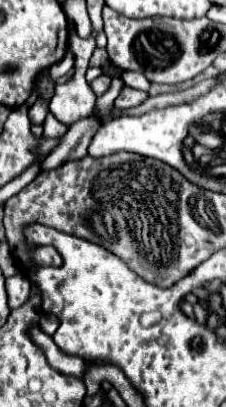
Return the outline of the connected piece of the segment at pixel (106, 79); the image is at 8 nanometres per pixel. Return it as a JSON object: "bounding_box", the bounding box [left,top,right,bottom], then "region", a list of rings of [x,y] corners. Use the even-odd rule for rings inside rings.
{"bounding_box":[89,75,111,95],"region":[[[99,75],[99,77],[97,77],[95,81],[91,81],[89,85],[91,85],[91,89],[93,89],[95,95],[103,95],[103,93],[109,89],[109,85],[111,85],[111,77],[109,77],[109,75]]]}

